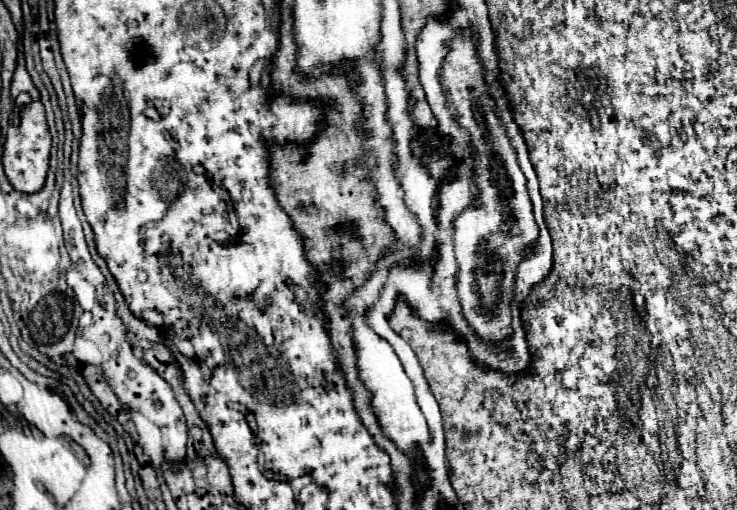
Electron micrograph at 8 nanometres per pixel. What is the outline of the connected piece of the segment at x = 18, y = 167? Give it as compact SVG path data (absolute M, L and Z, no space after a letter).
M19 52L15 75L11 81L11 95L19 95L21 91L29 93L32 102L19 108L20 121L13 123L13 120L10 120L5 147L3 147L3 167L5 167L5 175L9 179L9 183L13 185L13 189L17 189L21 193L37 193L43 187L45 177L47 177L47 169L49 169L51 135L49 135L49 127L45 121L43 103L41 103L39 93L37 93L31 77L27 73L24 54Z

